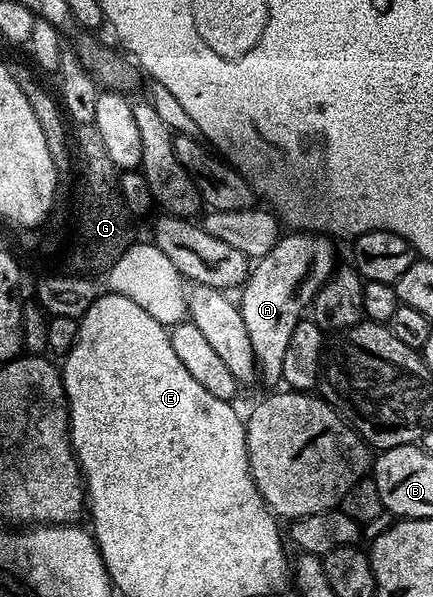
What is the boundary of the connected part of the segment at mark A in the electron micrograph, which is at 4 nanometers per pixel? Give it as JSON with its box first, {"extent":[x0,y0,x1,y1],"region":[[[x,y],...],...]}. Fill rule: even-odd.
{"extent":[237,231,337,382],"region":[[[291,231],[288,234],[288,237],[287,234],[280,236],[269,255],[254,262],[241,286],[243,298],[237,301],[245,319],[245,331],[249,331],[249,343],[253,347],[258,372],[267,381],[278,382],[282,378],[285,351],[289,348],[293,327],[304,320],[319,289],[337,268],[335,249],[326,236],[310,231]]]}

